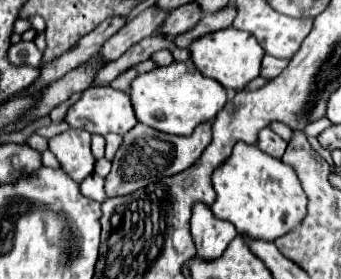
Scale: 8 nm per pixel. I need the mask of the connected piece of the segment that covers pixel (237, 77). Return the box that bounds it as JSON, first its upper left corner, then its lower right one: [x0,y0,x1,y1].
[189,27,265,91]

